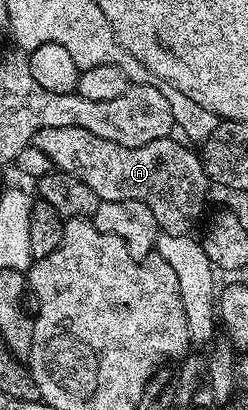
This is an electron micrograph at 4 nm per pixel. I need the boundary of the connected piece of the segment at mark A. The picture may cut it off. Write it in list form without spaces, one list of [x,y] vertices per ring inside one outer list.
[[[52,126],[48,130],[37,132],[32,142],[36,150],[42,150],[44,154],[48,154],[51,165],[57,171],[67,172],[80,178],[84,186],[92,186],[99,200],[144,202],[144,206],[152,210],[159,232],[188,236],[195,231],[193,228],[197,226],[198,219],[206,208],[206,191],[211,191],[212,185],[206,176],[201,155],[195,149],[193,152],[192,149],[185,148],[180,141],[174,139],[167,138],[148,142],[148,146],[129,148],[120,146],[120,142],[108,142],[108,138],[96,138],[96,134],[88,134],[88,130],[80,130],[76,126]]]

